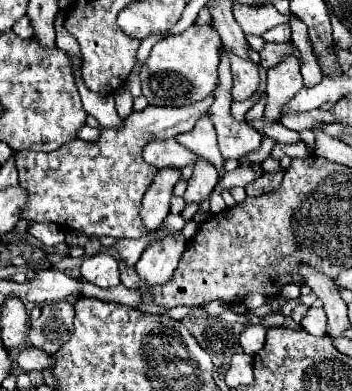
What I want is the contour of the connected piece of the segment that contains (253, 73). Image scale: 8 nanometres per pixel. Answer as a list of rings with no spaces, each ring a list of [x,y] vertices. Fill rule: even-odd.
[[[227,47],[225,53],[231,61],[231,73],[233,73],[233,101],[247,99],[253,91],[259,87],[259,71],[257,65],[249,59],[241,59],[239,55],[233,55]]]

